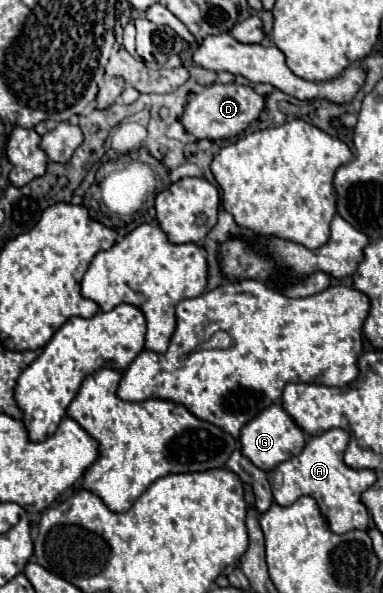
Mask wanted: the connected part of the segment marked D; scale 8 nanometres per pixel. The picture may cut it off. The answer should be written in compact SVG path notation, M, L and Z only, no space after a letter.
M214 83L190 97L180 121L186 133L194 135L196 139L220 141L220 139L230 139L240 135L252 121L260 117L262 111L264 111L264 97L258 95L252 87L238 85L238 83L228 83L228 85Z

